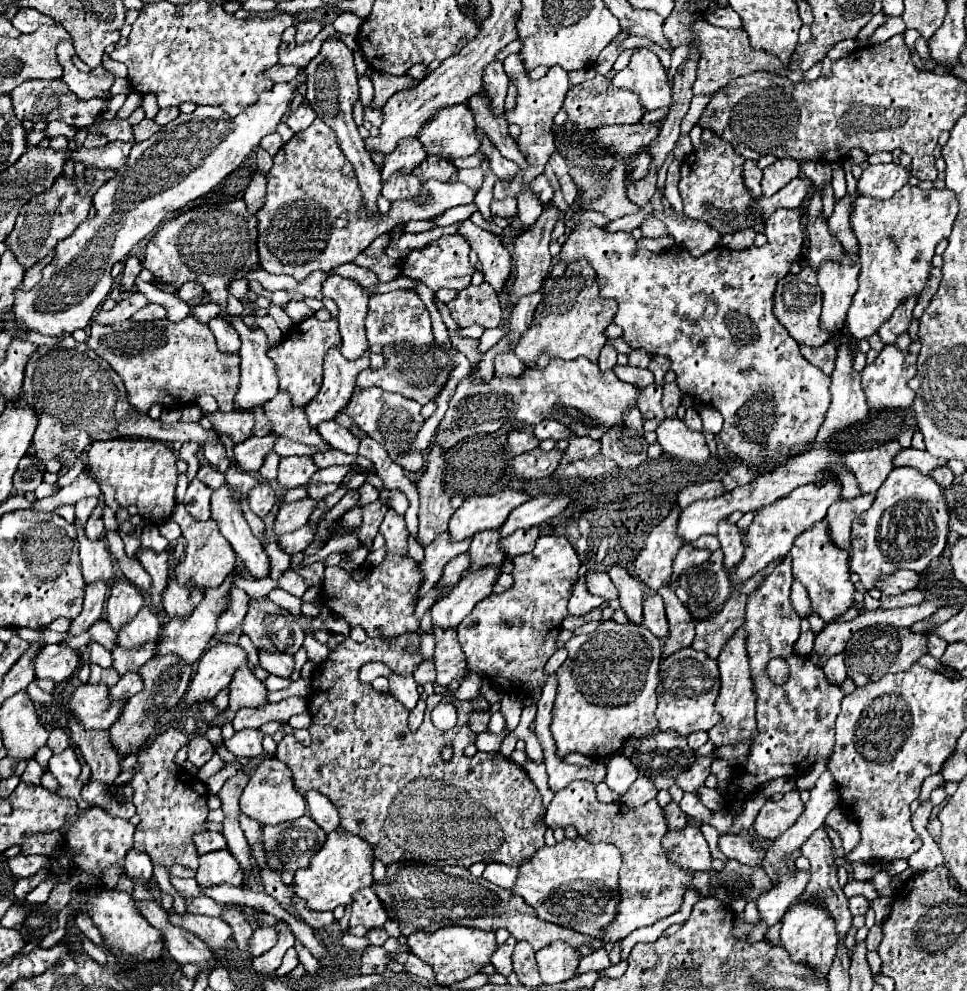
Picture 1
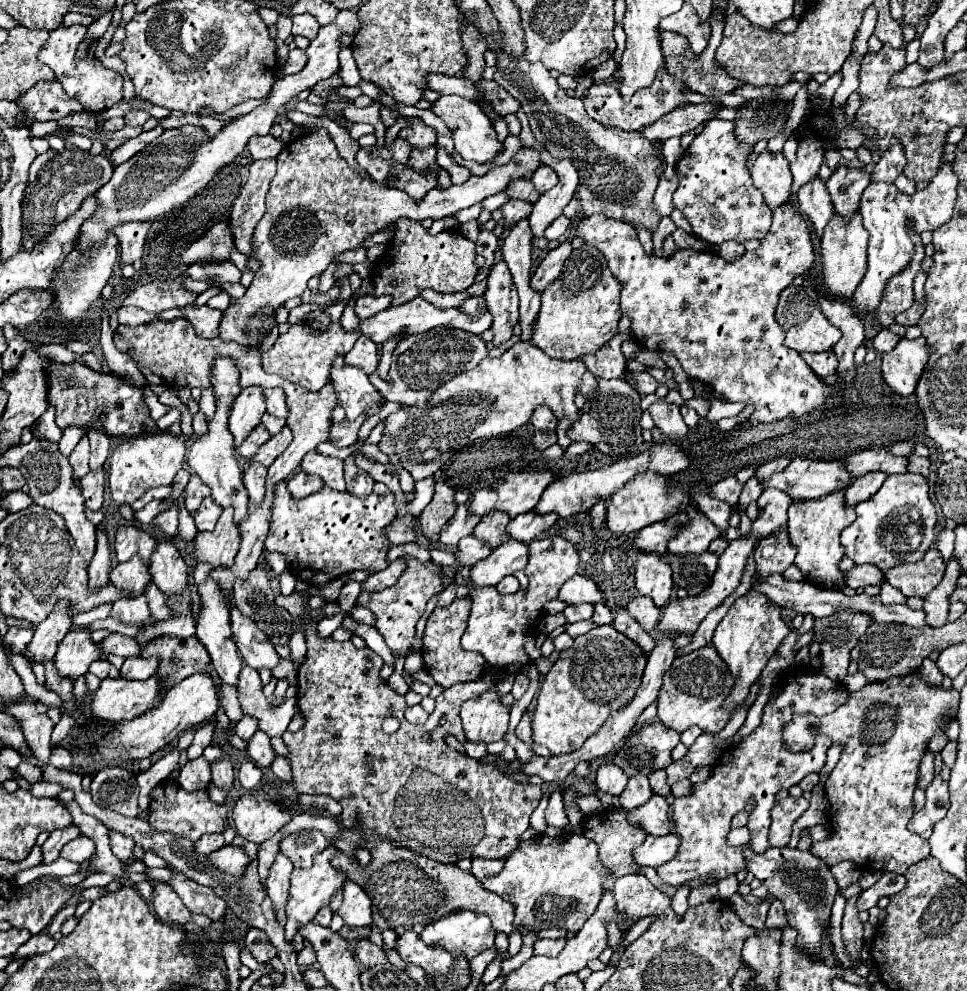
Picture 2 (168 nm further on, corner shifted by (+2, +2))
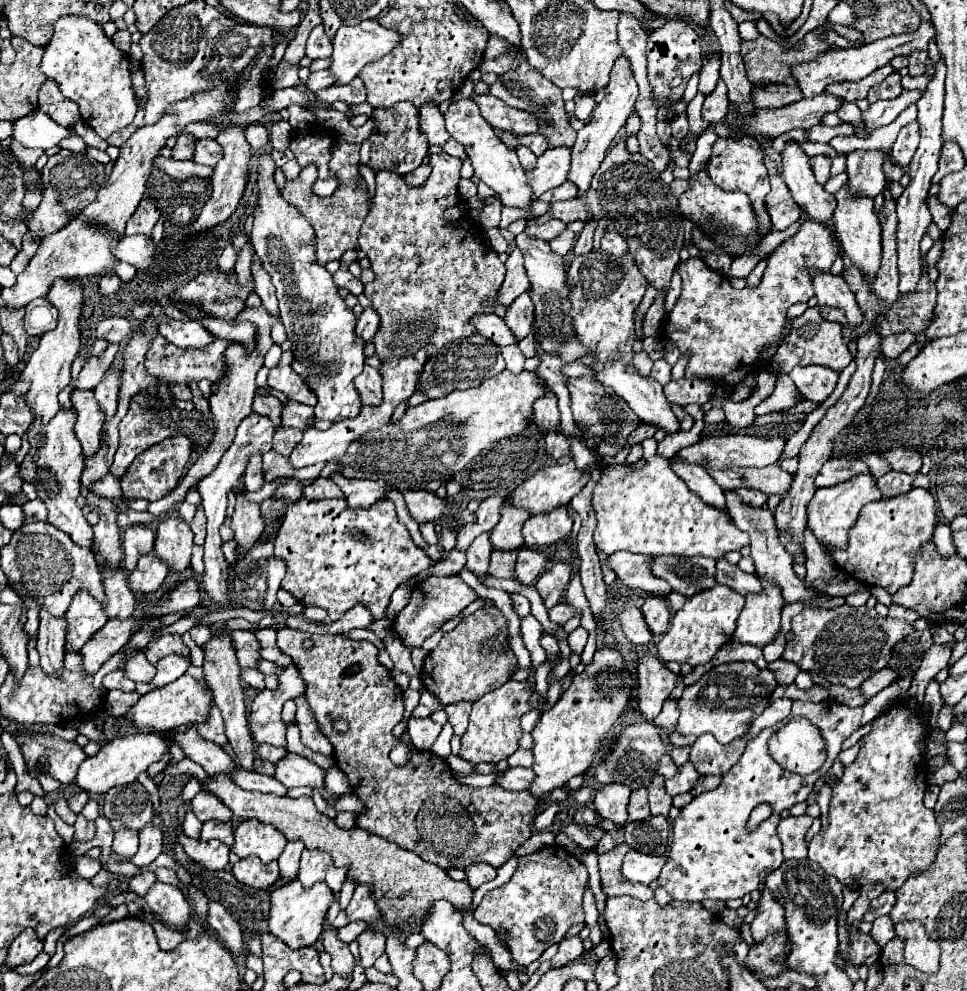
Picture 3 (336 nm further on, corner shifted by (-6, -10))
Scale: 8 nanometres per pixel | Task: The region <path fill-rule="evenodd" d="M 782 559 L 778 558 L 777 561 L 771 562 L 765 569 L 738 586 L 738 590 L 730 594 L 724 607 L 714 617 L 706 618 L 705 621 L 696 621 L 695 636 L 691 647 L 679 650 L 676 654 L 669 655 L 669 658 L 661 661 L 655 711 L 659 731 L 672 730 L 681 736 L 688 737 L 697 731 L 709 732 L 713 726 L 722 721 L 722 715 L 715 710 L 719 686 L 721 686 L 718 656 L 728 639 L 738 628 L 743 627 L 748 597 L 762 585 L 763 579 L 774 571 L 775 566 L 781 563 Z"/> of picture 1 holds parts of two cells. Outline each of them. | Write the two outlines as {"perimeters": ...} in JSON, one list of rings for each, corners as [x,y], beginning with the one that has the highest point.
{"perimeters":[[[[778,558],[777,561],[771,562],[765,569],[760,570],[738,586],[738,590],[730,594],[724,607],[714,617],[706,618],[705,621],[696,621],[695,636],[691,647],[717,661],[728,639],[735,634],[738,628],[743,627],[748,597],[762,585],[763,579],[774,571],[775,566],[781,563],[782,559]]],[[[684,648],[669,655],[659,666],[659,683],[655,717],[659,731],[672,730],[681,736],[697,731],[706,731],[722,721],[722,715],[715,710],[719,696],[719,667],[717,661],[694,648]]]]}

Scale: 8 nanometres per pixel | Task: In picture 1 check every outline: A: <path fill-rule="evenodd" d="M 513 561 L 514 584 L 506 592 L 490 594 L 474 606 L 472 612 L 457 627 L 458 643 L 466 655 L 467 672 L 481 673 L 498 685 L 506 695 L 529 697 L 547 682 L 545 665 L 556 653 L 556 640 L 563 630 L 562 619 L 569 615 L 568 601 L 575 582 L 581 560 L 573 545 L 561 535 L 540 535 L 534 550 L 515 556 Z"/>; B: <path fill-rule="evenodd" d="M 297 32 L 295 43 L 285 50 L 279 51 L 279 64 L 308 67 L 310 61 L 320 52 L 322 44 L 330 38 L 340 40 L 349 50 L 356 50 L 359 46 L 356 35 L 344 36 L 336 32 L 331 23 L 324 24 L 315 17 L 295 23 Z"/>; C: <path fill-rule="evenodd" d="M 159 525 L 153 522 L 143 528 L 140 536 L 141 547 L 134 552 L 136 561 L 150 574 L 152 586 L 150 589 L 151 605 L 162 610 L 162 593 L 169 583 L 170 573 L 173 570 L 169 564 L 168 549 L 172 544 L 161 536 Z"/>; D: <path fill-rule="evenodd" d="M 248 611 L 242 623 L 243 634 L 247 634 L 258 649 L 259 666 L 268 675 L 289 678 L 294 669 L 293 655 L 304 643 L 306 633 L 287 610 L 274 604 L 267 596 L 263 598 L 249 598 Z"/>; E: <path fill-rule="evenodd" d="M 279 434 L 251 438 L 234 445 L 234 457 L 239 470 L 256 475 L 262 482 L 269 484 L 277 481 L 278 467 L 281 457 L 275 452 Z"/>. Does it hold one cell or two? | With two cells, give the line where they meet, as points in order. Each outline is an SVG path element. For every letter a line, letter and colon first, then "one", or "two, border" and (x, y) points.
A: one
B: two, border (324, 24), (313, 38), (301, 43), (295, 43)
C: two, border (141, 547), (151, 547), (155, 551), (167, 550)
D: two, border (258, 649), (266, 649), (271, 652), (286, 652), (292, 655)
E: two, border (274, 451), (271, 451), (263, 459), (256, 474)

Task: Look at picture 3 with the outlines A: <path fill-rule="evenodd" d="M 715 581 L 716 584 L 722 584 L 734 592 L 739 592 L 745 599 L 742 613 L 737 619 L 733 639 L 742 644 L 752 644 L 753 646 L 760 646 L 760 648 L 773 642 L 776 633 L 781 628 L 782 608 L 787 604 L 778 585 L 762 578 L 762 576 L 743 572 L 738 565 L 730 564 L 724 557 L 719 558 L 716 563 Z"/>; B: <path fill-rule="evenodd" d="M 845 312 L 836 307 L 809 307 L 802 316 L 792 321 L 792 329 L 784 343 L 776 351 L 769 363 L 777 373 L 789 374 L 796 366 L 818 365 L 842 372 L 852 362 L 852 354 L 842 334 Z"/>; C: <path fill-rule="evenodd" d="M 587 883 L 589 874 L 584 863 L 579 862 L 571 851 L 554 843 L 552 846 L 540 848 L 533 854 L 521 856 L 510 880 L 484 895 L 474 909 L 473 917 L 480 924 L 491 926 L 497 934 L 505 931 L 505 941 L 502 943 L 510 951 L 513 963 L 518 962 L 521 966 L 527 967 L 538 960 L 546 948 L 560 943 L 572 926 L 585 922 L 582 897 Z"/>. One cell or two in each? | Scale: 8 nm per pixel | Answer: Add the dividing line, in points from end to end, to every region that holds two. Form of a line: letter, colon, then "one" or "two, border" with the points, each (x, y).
A: two, border (757, 576), (760, 590), (743, 595)
B: two, border (819, 307), (818, 312), (825, 319), (836, 321), (842, 326)
C: one

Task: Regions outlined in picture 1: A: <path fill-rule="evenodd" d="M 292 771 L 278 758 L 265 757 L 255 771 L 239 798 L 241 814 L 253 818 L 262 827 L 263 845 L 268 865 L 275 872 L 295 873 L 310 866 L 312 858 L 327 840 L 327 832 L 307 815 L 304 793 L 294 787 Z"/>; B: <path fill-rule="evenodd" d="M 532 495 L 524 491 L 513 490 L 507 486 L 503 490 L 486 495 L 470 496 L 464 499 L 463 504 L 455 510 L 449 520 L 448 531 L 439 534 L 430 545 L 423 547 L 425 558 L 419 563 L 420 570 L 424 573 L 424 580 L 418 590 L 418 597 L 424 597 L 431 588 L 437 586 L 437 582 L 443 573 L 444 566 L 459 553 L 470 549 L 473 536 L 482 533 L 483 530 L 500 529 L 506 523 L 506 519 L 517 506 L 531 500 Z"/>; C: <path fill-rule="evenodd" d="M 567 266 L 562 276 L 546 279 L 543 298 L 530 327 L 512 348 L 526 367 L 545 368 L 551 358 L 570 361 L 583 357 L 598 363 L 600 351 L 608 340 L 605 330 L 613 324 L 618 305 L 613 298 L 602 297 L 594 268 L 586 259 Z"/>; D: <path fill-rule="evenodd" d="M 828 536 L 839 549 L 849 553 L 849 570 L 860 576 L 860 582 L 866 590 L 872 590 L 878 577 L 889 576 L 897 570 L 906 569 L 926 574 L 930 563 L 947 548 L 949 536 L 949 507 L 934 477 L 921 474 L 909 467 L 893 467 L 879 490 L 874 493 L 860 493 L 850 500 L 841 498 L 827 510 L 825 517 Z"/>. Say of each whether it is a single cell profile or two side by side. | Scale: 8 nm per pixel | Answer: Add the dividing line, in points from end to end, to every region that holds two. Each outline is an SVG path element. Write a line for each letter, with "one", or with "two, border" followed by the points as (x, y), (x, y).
A: two, border (305, 814), (290, 821), (281, 821), (262, 827)
B: two, border (448, 531), (449, 535), (455, 540), (464, 539), (468, 536), (472, 537)
C: one
D: two, border (877, 492), (873, 501), (852, 522), (849, 551)

